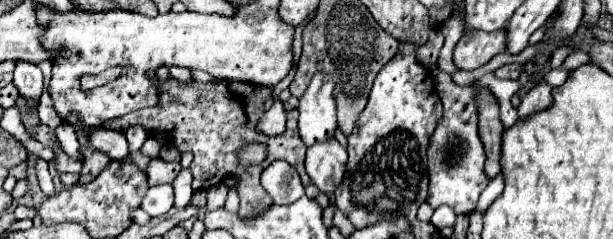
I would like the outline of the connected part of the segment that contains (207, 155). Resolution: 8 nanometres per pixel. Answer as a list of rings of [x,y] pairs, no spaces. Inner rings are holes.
[[[148,72],[148,78],[150,78],[150,80],[152,80],[152,82],[154,82],[154,84],[156,84],[156,88],[158,88],[158,90],[160,90],[160,94],[158,94],[158,104],[156,104],[156,106],[152,106],[152,108],[144,108],[144,110],[136,110],[136,114],[128,114],[128,116],[122,116],[122,118],[116,118],[116,120],[108,120],[108,122],[106,122],[106,128],[112,128],[112,130],[120,130],[120,132],[124,132],[124,130],[128,130],[128,128],[132,128],[132,126],[142,126],[142,128],[144,128],[144,130],[146,130],[146,132],[148,132],[148,134],[152,134],[152,136],[154,136],[154,134],[158,134],[158,132],[160,132],[160,134],[168,134],[168,136],[172,136],[172,144],[174,144],[174,146],[176,146],[176,148],[178,148],[178,150],[180,150],[180,152],[192,152],[192,154],[194,154],[194,160],[192,160],[192,164],[190,164],[190,172],[192,172],[192,176],[194,176],[194,180],[192,180],[192,188],[194,188],[194,190],[208,190],[208,188],[210,188],[210,186],[216,186],[216,184],[220,184],[220,182],[224,182],[224,178],[228,178],[228,176],[230,176],[230,174],[234,174],[234,172],[236,172],[236,170],[237,170],[237,172],[238,172],[238,173],[239,173],[239,172],[241,172],[241,171],[243,171],[243,173],[242,173],[242,172],[241,172],[241,174],[240,174],[240,173],[239,173],[239,184],[238,184],[238,186],[237,186],[237,188],[238,188],[238,189],[240,189],[240,190],[241,190],[241,192],[240,192],[240,193],[239,193],[239,196],[240,196],[240,206],[239,206],[239,210],[238,210],[238,215],[239,215],[239,216],[240,216],[240,218],[246,218],[246,217],[248,217],[248,216],[252,216],[252,214],[258,214],[258,212],[262,212],[262,210],[265,210],[265,209],[266,209],[266,208],[268,208],[268,206],[271,206],[271,205],[272,205],[272,204],[273,204],[273,202],[272,202],[272,200],[271,200],[271,198],[270,198],[270,197],[268,197],[268,193],[267,193],[267,192],[266,192],[266,191],[265,191],[265,190],[264,190],[264,188],[263,188],[263,187],[262,187],[262,186],[261,186],[261,183],[260,183],[260,176],[261,176],[261,173],[262,173],[262,172],[263,172],[263,170],[264,170],[264,169],[265,169],[265,168],[267,168],[267,167],[268,167],[268,165],[269,165],[269,164],[271,164],[271,163],[272,163],[272,162],[273,162],[273,161],[274,161],[274,160],[286,160],[286,162],[288,162],[288,164],[292,164],[292,166],[294,166],[294,168],[296,168],[296,170],[298,170],[298,174],[300,174],[300,178],[302,178],[302,184],[304,184],[304,190],[306,190],[306,196],[308,196],[308,198],[314,198],[314,196],[318,196],[318,194],[320,194],[320,190],[316,190],[316,188],[314,188],[314,186],[312,186],[312,182],[310,182],[310,178],[308,178],[308,174],[306,174],[306,170],[304,170],[304,156],[306,156],[306,148],[304,148],[304,144],[302,144],[302,140],[300,140],[300,136],[298,136],[298,126],[296,126],[296,124],[298,124],[298,110],[296,110],[296,108],[292,108],[292,110],[286,110],[286,118],[288,118],[288,120],[286,120],[286,130],[284,130],[284,134],[280,134],[280,136],[266,136],[266,134],[262,134],[262,132],[258,132],[258,130],[256,130],[256,126],[258,126],[258,122],[260,122],[260,118],[262,118],[262,114],[264,114],[264,104],[266,104],[266,100],[268,100],[268,98],[270,98],[270,94],[272,94],[272,88],[268,88],[268,86],[254,86],[254,84],[248,84],[248,82],[224,82],[224,80],[218,80],[218,82],[206,82],[206,84],[198,84],[198,82],[188,82],[188,84],[182,84],[182,82],[180,82],[180,80],[176,80],[176,78],[170,78],[170,80],[166,80],[166,82],[162,82],[162,80],[158,80],[158,76],[156,76],[156,72]],[[252,140],[256,140],[256,142],[264,142],[264,144],[266,144],[266,146],[268,146],[268,156],[267,156],[267,157],[266,157],[266,160],[264,160],[264,162],[262,162],[262,163],[261,163],[261,164],[259,164],[259,165],[256,165],[256,166],[249,166],[249,167],[245,167],[245,168],[244,168],[244,166],[242,166],[242,168],[241,168],[241,164],[240,164],[240,162],[238,162],[238,158],[236,158],[236,148],[238,148],[238,146],[242,146],[242,144],[246,144],[246,142],[252,142]]]

